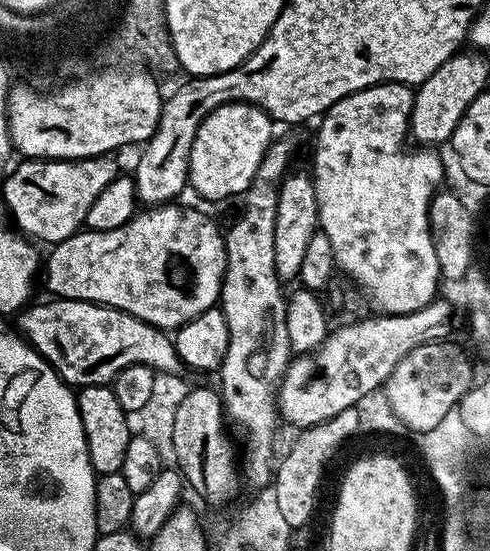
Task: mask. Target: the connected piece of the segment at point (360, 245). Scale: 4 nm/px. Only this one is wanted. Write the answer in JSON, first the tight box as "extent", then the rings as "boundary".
{"extent":[314,85,446,315],"boundary":[[[373,85],[364,91],[356,91],[344,99],[340,99],[321,118],[322,126],[318,129],[318,146],[314,149],[314,190],[318,200],[318,223],[320,232],[328,235],[328,243],[332,243],[334,263],[339,270],[342,269],[351,282],[358,281],[360,288],[366,292],[370,300],[371,310],[382,315],[397,315],[400,313],[416,313],[419,309],[425,309],[430,301],[439,296],[438,281],[443,280],[440,260],[437,259],[436,247],[434,246],[435,233],[430,225],[430,203],[436,193],[439,192],[446,176],[446,168],[442,165],[437,152],[430,147],[413,147],[406,149],[408,134],[410,132],[410,112],[413,110],[415,90],[408,85]]]}

